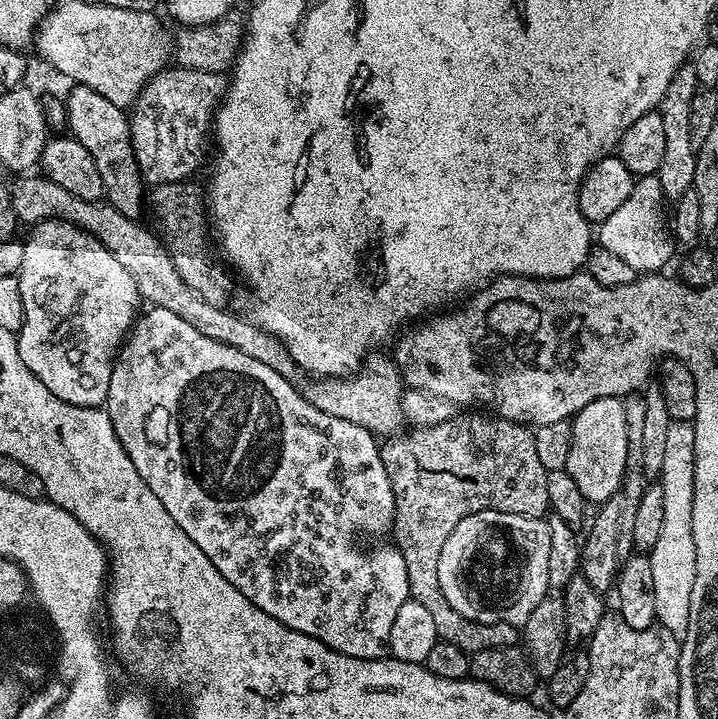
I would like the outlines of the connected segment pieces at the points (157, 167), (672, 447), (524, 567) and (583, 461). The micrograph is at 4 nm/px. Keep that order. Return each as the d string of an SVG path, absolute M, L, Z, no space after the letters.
M169 66L148 80L129 115L132 149L141 179L147 185L187 181L199 168L227 81L221 72L179 66Z
M672 420L666 430L666 451L658 482L662 486L663 521L658 542L647 553L654 578L656 624L670 630L681 642L690 626L690 594L694 594L696 551L694 550L694 430L691 420Z
M484 509L469 516L463 516L458 522L458 526L454 526L454 530L450 530L450 538L446 538L446 542L442 546L442 554L436 556L435 584L442 586L442 594L446 598L446 602L450 602L450 606L454 606L454 610L458 610L458 614L462 614L462 618L470 618L483 624L523 626L526 618L530 618L534 606L538 606L538 602L542 602L542 598L549 595L550 589L548 587L548 575L546 574L546 558L549 554L550 534L548 533L547 519L539 516L523 516L522 514L510 514L509 512L499 512L494 509Z
M607 396L590 402L581 412L571 417L572 437L570 452L566 458L566 468L570 478L574 478L584 499L599 506L611 500L621 491L624 471L627 468L628 438L624 401L618 396Z

